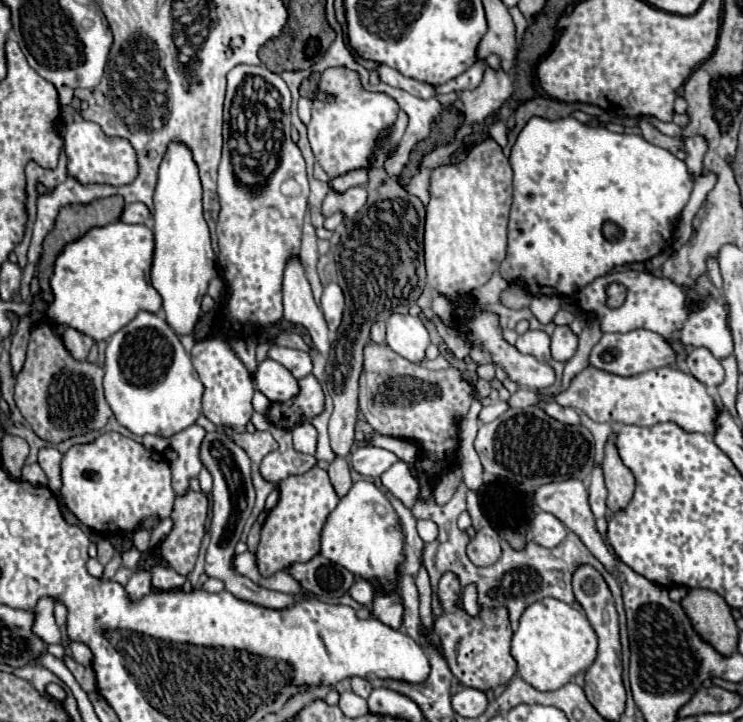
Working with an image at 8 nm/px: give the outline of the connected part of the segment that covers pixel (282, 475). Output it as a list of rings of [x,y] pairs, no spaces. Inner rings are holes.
[[[271,427],[269,431],[275,437],[275,441],[279,443],[279,449],[269,453],[261,461],[259,471],[261,471],[265,481],[279,485],[289,475],[307,473],[311,467],[317,465],[315,455],[305,455],[305,453],[299,453],[299,451],[293,449],[291,431],[285,431],[285,429],[279,429],[279,427]]]

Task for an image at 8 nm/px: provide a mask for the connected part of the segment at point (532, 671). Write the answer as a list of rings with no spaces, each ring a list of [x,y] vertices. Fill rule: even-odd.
[[[547,597],[535,601],[527,611],[523,611],[519,627],[513,633],[511,655],[519,665],[523,681],[533,685],[537,691],[555,691],[595,661],[597,635],[593,635],[593,627],[579,604],[567,604]]]

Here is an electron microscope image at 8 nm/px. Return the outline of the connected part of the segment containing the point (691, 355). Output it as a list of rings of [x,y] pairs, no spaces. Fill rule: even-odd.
[[[691,347],[685,359],[685,365],[689,373],[707,387],[715,387],[723,381],[725,373],[721,363],[705,347]]]

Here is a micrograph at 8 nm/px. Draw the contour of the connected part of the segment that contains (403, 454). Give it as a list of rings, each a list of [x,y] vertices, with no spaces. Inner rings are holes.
[[[359,419],[359,431],[365,435],[365,439],[377,447],[385,447],[389,451],[393,451],[395,455],[399,455],[401,459],[405,459],[409,465],[413,465],[417,461],[417,445],[415,441],[411,439],[395,439],[395,437],[383,437],[383,435],[377,435],[363,419]]]

